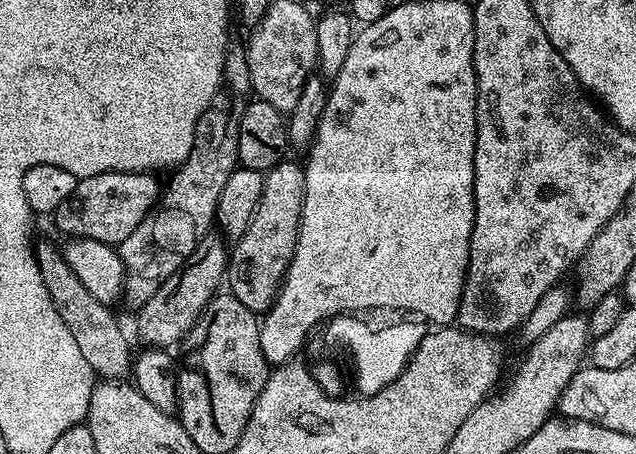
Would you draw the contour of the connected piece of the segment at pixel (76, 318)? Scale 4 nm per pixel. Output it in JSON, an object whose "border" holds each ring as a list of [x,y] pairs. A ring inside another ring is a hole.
{"border":[[[39,239],[34,241],[34,246],[45,290],[49,290],[49,298],[53,298],[57,314],[61,314],[61,322],[69,326],[69,334],[73,334],[85,362],[89,362],[96,377],[118,381],[130,377],[133,372],[133,351],[127,345],[127,336],[123,333],[118,318],[111,313],[112,309],[89,294],[89,290],[70,269],[58,247],[55,249],[49,241]]]}

